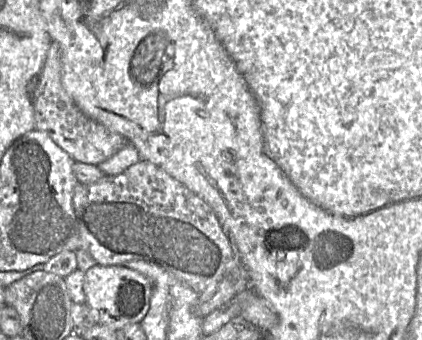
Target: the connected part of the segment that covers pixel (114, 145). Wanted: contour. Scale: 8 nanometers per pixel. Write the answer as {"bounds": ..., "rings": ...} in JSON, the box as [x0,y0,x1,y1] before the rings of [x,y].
{"bounds":[34,41,130,166],"rings":[[[52,41],[34,93],[35,129],[46,132],[74,161],[96,166],[130,144],[122,135],[84,114],[64,90],[61,78],[61,48],[58,42]]]}

